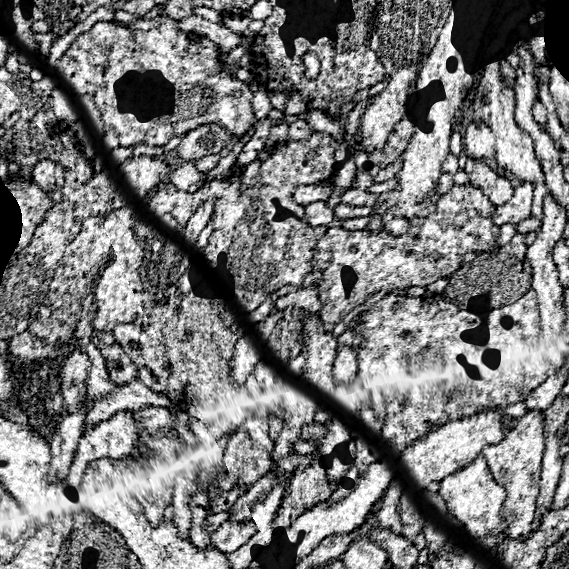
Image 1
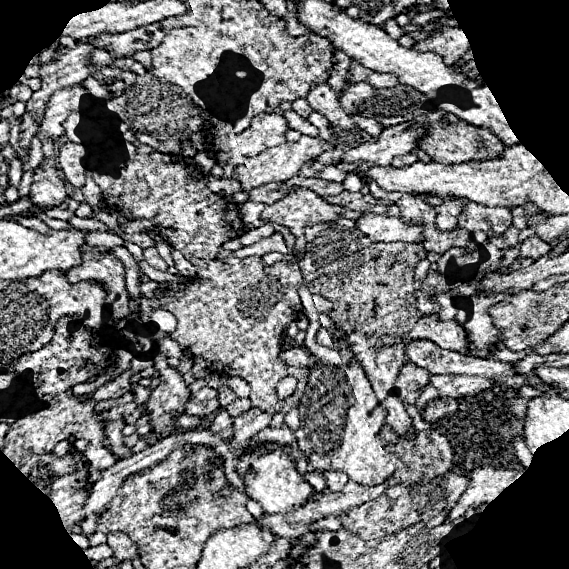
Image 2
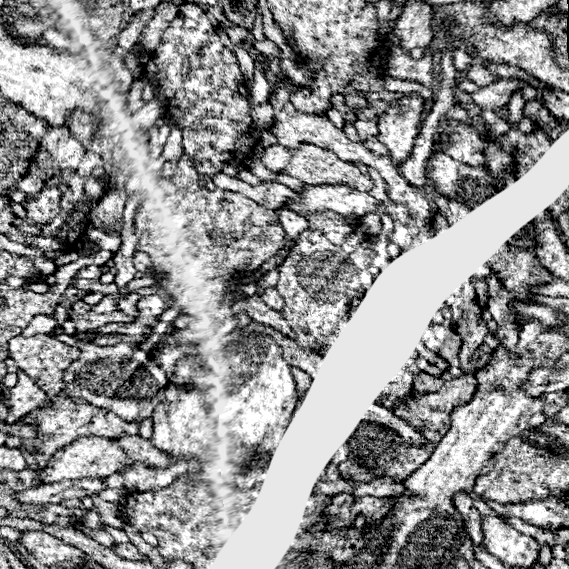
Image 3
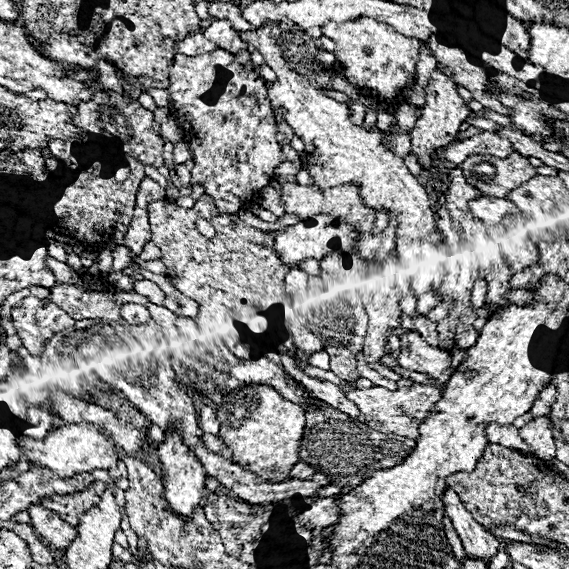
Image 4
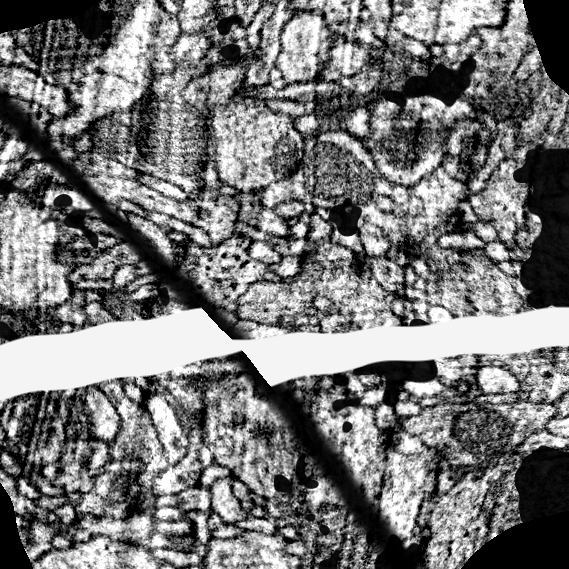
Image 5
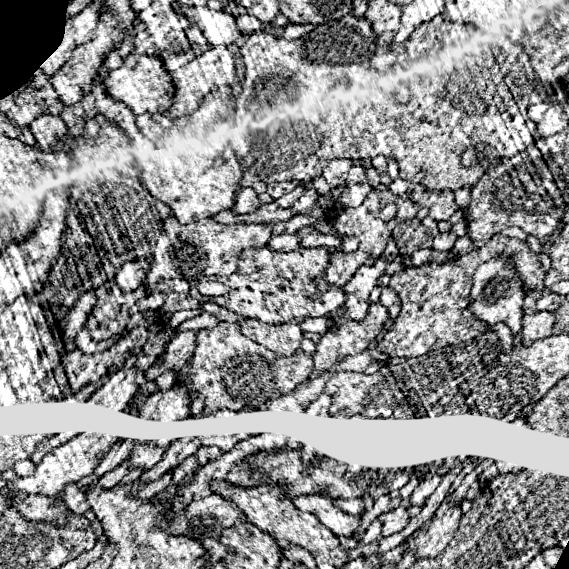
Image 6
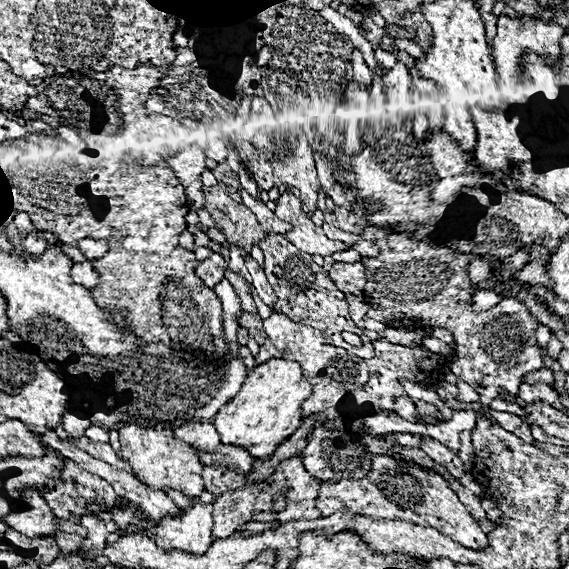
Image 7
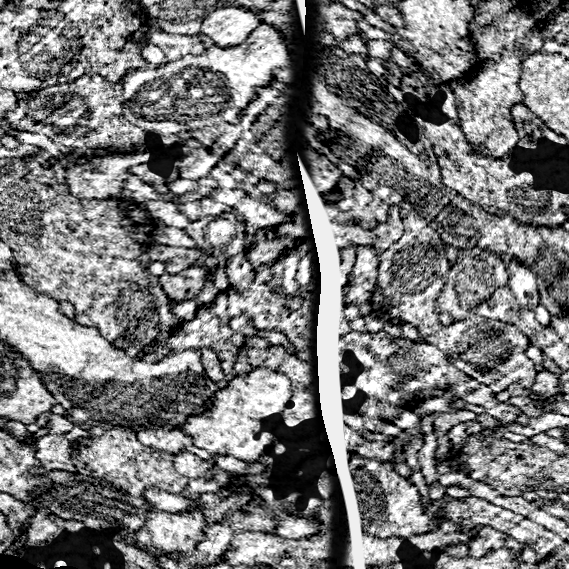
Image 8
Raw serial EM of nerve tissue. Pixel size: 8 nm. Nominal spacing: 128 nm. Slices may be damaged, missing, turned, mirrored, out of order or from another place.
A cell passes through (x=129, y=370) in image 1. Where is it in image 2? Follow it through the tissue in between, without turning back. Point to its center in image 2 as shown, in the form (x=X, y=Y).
(x=409, y=385)

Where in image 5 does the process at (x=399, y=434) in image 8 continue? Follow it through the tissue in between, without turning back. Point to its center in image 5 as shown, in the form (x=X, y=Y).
(x=168, y=189)

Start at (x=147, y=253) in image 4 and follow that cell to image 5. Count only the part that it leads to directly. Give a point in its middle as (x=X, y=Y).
(x=388, y=274)

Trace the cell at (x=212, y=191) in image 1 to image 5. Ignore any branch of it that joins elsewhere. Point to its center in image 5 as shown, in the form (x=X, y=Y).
(x=329, y=270)

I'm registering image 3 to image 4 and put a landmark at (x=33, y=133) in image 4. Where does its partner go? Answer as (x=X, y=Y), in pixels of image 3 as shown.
(x=13, y=160)

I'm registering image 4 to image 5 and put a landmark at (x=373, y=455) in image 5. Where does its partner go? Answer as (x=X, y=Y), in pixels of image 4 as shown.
(x=201, y=146)

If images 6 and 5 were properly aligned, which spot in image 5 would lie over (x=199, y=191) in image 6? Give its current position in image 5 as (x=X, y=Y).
(x=254, y=167)

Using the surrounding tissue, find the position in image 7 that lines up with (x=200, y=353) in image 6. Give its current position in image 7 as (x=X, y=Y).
(x=416, y=322)

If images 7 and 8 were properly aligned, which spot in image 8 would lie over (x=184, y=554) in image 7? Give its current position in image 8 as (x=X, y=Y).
(x=166, y=540)

